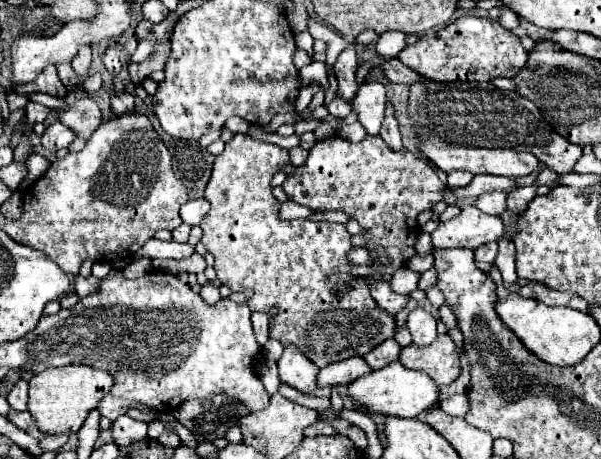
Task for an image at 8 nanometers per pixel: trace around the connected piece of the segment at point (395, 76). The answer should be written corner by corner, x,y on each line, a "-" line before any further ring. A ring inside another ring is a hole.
391,58
381,68
383,68
385,76
391,82
397,82
397,84
409,84
411,86
415,82
429,82
421,74
415,74
415,70
409,70
409,66
405,66
403,62
399,62
399,58

